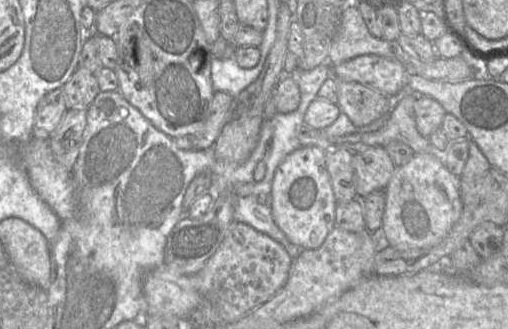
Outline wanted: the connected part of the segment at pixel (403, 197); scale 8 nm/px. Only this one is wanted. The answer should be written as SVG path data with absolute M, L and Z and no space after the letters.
M415 154L407 164L397 167L387 187L382 231L389 245L400 249L429 249L452 229L463 211L458 177L445 166L441 156Z

